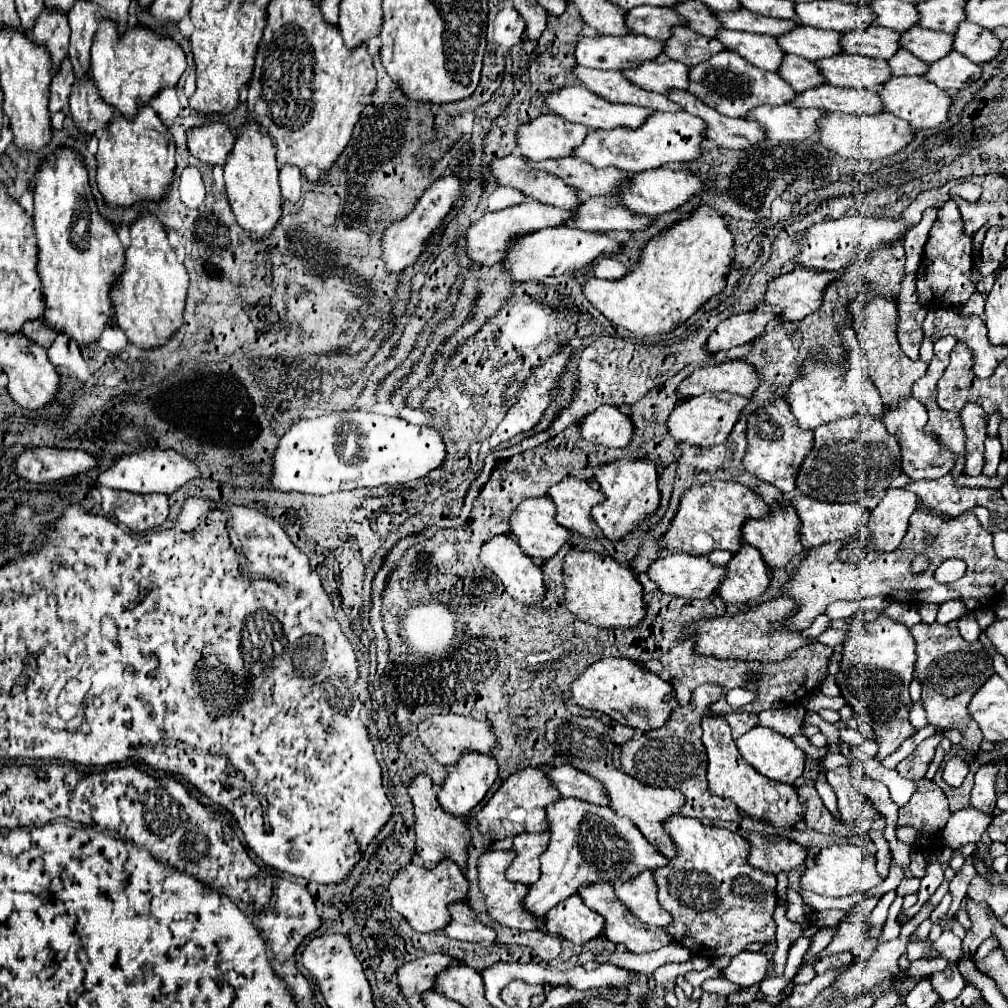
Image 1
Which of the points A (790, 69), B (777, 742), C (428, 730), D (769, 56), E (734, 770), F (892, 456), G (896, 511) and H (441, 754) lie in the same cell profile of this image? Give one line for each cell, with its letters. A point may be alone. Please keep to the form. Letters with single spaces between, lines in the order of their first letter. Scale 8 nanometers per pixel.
A
B
C H
D
E
F
G

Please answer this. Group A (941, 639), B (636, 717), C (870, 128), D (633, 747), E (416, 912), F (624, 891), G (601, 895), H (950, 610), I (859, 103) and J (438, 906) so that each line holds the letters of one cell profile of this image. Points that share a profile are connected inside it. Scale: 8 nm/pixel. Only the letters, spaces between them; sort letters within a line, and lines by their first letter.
A
B
C
D
E J
F
G
H
I

